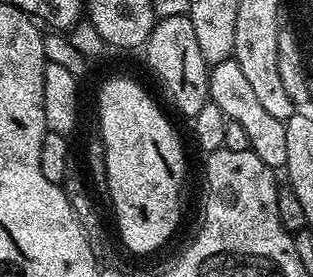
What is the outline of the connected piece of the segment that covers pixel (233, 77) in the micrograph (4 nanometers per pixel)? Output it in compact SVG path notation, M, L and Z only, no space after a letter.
M234 59L225 60L210 68L210 81L208 82L210 91L209 103L220 106L220 110L225 114L227 121L238 122L248 136L250 143L249 151L254 152L268 167L275 170L285 169L288 158L288 134L286 133L286 121L275 118L264 110L264 105L256 98L256 93L252 90L244 70Z

